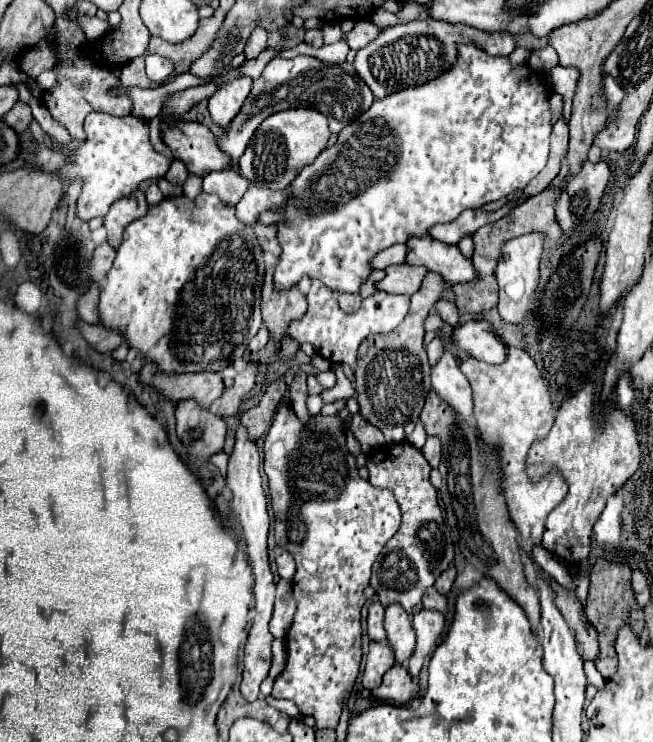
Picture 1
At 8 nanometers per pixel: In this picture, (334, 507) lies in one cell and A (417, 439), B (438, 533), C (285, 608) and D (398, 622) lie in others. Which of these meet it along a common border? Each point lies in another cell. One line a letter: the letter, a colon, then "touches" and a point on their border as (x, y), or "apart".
A: apart
B: touches (395, 532)
C: touches (295, 610)
D: apart

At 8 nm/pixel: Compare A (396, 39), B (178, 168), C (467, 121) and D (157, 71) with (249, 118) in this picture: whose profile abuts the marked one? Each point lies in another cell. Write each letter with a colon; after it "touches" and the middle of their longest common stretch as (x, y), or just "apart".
A: touches (363, 80)
B: apart
C: touches (357, 117)
D: apart

